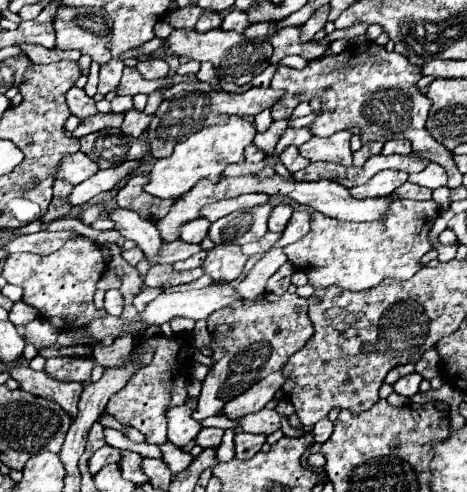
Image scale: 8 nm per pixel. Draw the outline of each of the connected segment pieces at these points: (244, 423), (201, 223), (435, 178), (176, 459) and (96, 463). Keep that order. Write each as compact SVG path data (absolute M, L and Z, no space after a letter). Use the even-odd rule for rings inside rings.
M263 408L255 414L249 414L245 418L239 420L241 428L249 434L273 434L281 428L281 416L275 412L275 410L269 410L269 408Z
M207 218L191 220L191 222L187 222L187 224L181 226L181 240L191 242L191 244L201 244L203 238L207 236L209 226L211 226L211 224L207 222Z
M431 162L431 166L427 166L423 172L411 174L409 182L417 184L417 186L425 186L429 190L435 190L435 188L441 188L441 186L447 184L447 174L439 164Z
M171 442L163 444L161 450L163 450L163 460L165 460L165 464L169 466L169 470L171 470L173 474L177 474L179 470L183 470L183 468L193 460L191 454L183 452L181 448L175 448Z
M103 446L103 448L99 448L91 458L89 458L89 462L87 462L87 468L89 468L89 474L97 474L103 466L107 466L107 464L113 464L113 462L117 462L119 460L119 450L117 448L113 448L113 446Z

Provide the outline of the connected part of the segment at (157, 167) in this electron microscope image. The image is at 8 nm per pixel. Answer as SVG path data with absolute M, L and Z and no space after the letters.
M229 118L227 124L223 126L209 126L199 130L197 134L189 136L185 142L179 142L175 146L173 156L157 160L149 172L149 182L143 188L147 194L157 196L157 198L181 198L187 190L191 190L199 180L211 180L219 182L221 174L227 164L241 164L243 150L253 142L257 130L251 122L245 118Z

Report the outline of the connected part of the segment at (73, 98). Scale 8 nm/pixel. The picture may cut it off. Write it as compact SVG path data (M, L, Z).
M71 88L71 90L67 90L65 102L67 102L71 114L75 114L75 116L81 118L81 120L87 118L87 116L91 116L91 114L97 114L97 110L95 110L95 100L89 98L81 88Z

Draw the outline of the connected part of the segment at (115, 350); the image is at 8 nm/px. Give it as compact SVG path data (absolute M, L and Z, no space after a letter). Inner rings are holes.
M123 334L119 338L113 340L111 346L103 346L103 344L95 344L93 346L93 358L99 366L109 368L109 366L119 366L121 362L125 362L125 358L129 356L129 352L133 350L135 342L133 342L133 334Z

